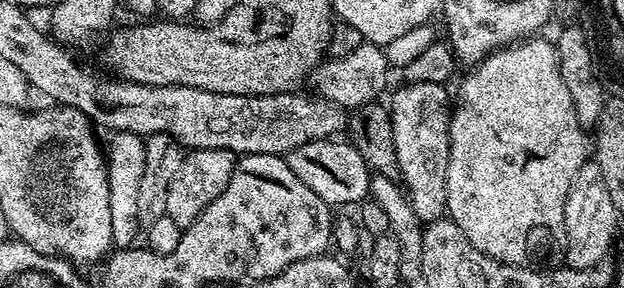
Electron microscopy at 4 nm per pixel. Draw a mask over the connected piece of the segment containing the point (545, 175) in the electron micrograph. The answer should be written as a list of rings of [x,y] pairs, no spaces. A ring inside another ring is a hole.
[[[529,36],[515,44],[509,44],[501,49],[493,50],[483,62],[475,67],[473,74],[468,74],[460,82],[460,95],[455,95],[454,109],[452,112],[452,123],[450,124],[450,164],[448,165],[448,179],[446,180],[446,192],[448,193],[447,217],[452,219],[454,224],[458,224],[458,228],[462,228],[462,232],[466,236],[466,240],[470,240],[470,244],[474,244],[474,248],[478,248],[482,252],[486,252],[491,258],[497,258],[499,262],[506,264],[514,264],[515,266],[535,266],[537,268],[556,268],[564,262],[564,249],[568,246],[566,240],[566,220],[564,219],[564,209],[566,208],[566,196],[570,192],[570,184],[574,180],[574,176],[578,172],[578,168],[584,165],[586,155],[584,155],[584,136],[586,130],[580,126],[578,117],[575,116],[574,102],[570,98],[570,91],[566,88],[563,80],[562,72],[559,71],[559,56],[557,47],[552,42],[548,43],[546,39],[540,38],[544,36]]]

